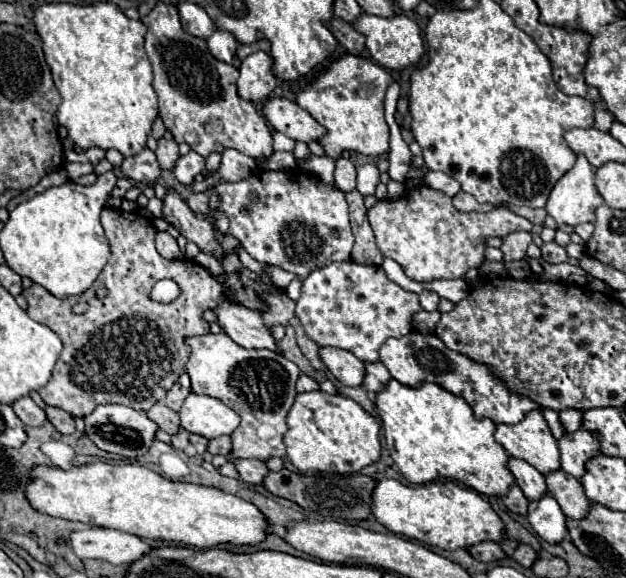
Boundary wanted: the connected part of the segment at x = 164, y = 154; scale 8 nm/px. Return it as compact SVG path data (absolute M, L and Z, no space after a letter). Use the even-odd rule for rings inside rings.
M161 137L157 141L157 149L155 149L155 157L159 161L159 165L163 169L173 169L175 167L175 161L179 157L179 149L177 149L177 143L175 141L167 141L165 137Z

